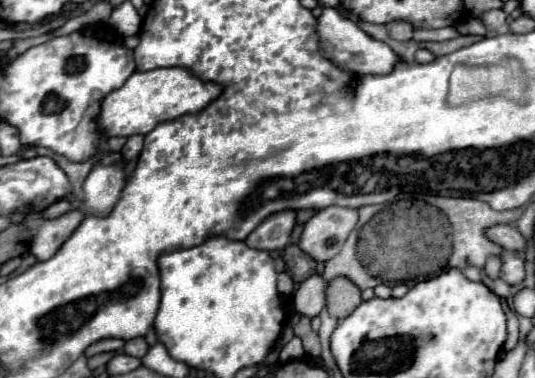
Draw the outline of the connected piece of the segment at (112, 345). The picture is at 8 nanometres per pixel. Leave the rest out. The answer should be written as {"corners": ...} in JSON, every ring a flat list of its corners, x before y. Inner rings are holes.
{"corners":[[103,339,103,341,95,343,95,345,91,345,91,347,85,351,85,355,91,357,91,355,101,353,101,351,117,351,117,349,121,349,123,345,125,345,123,339]]}

